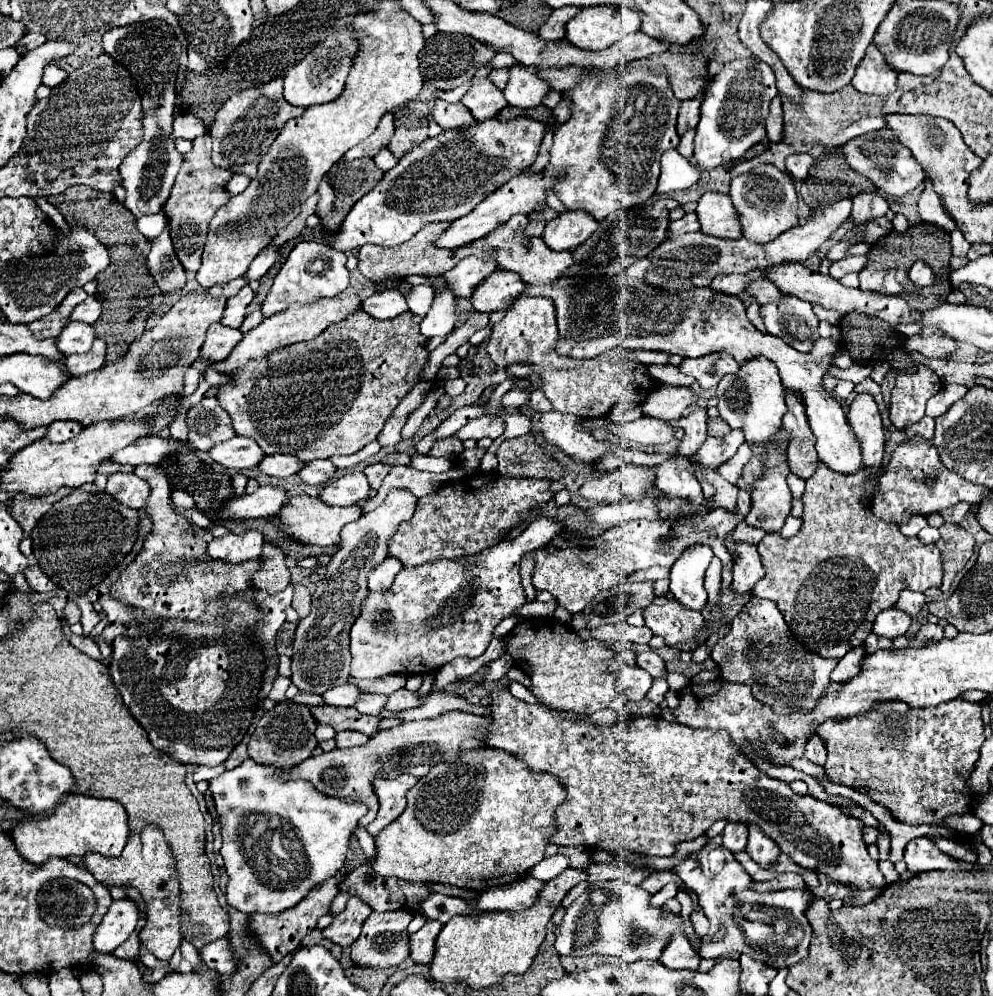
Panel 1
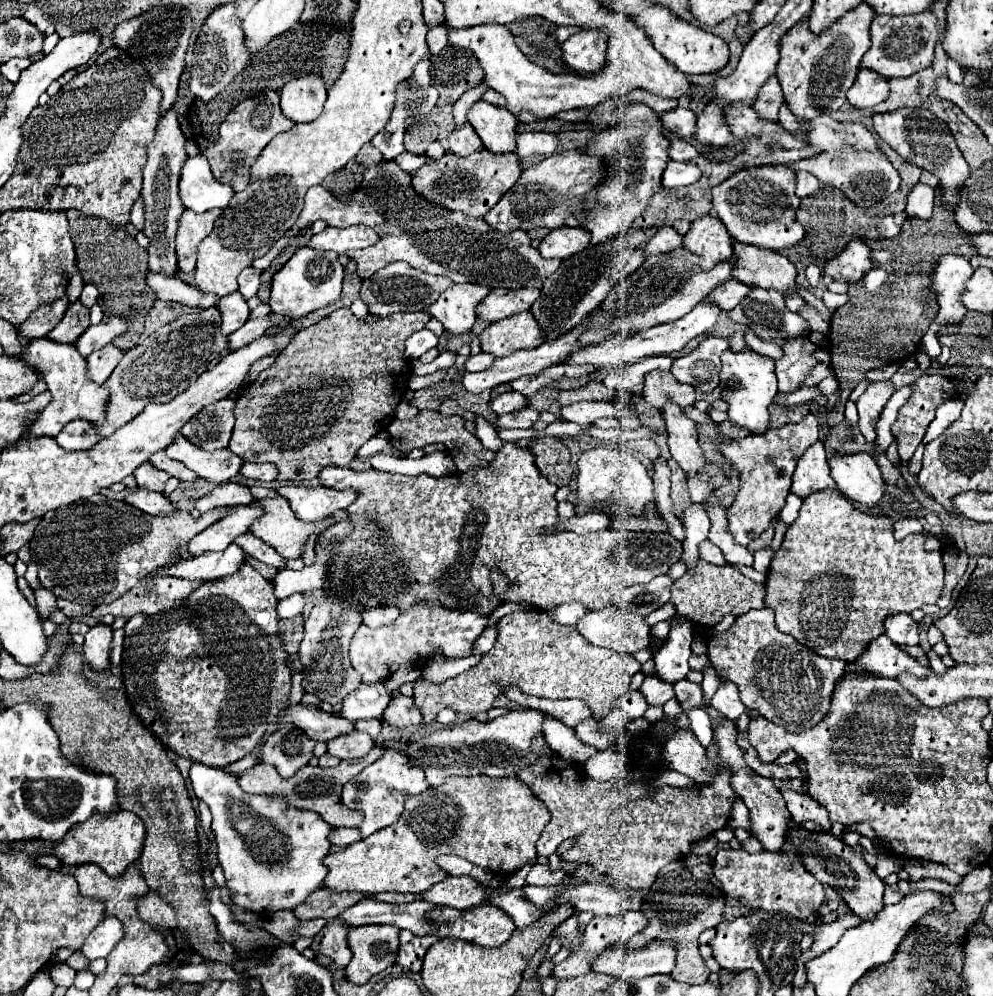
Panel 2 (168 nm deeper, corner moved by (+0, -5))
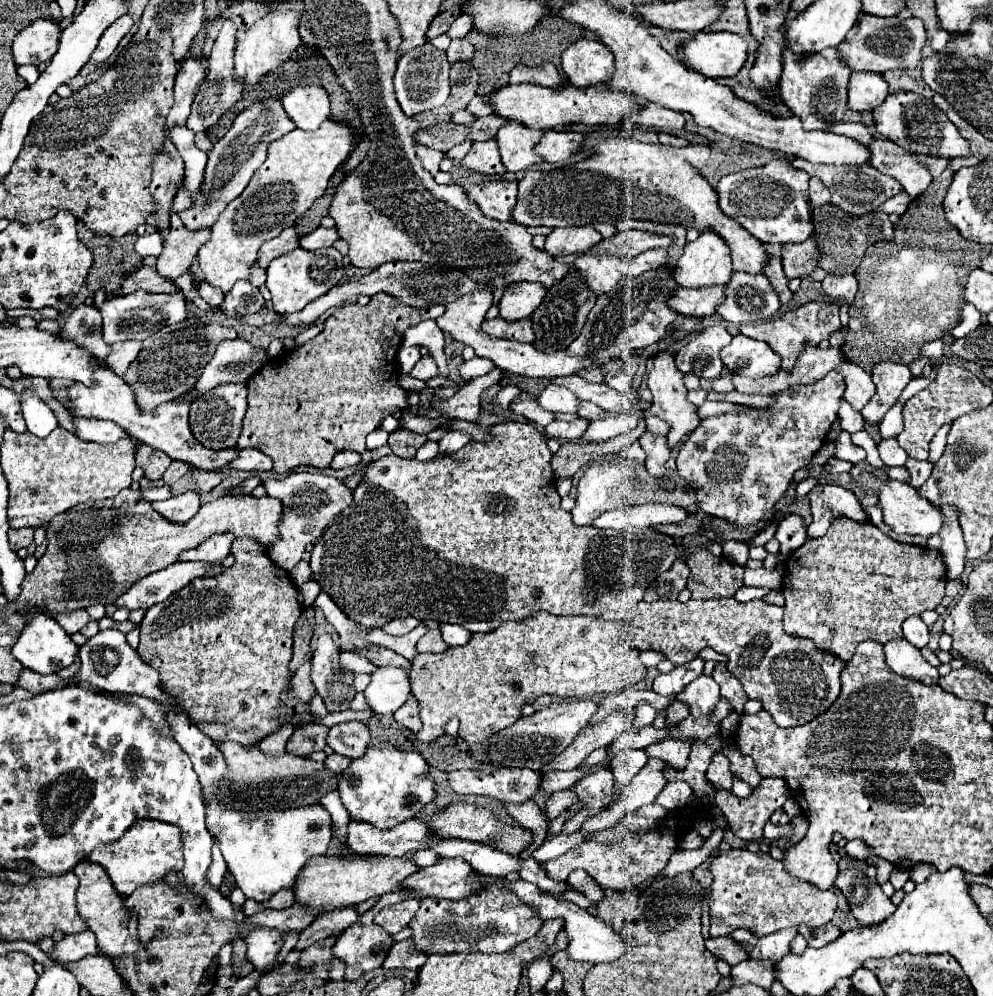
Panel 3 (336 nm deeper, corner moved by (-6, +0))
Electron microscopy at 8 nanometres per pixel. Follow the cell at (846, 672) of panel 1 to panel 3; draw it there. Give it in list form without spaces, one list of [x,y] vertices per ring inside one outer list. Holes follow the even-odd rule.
[[[905,638],[891,640],[883,648],[885,648],[887,664],[895,674],[913,678],[913,680],[921,680],[923,684],[939,682],[937,668],[927,664],[927,660],[921,656],[921,652],[913,644],[909,644]]]

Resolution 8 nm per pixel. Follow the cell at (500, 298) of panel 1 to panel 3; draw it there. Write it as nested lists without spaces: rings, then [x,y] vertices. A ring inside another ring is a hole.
[[[537,282],[511,284],[509,288],[505,288],[499,300],[499,316],[509,322],[529,318],[533,310],[541,304],[545,292],[545,286]]]

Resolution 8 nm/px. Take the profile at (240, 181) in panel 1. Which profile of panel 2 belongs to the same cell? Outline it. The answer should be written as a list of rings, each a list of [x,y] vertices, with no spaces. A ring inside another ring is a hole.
[[[203,155],[187,157],[179,181],[179,197],[185,209],[195,213],[203,213],[215,207],[225,209],[233,195],[235,193],[231,185],[223,185],[211,175],[209,161],[203,159]]]

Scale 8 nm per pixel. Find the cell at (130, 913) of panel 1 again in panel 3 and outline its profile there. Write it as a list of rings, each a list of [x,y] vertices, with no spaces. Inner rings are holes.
[[[85,930],[81,934],[65,936],[61,942],[57,942],[49,958],[57,962],[77,962],[85,956],[95,956],[95,954],[99,954],[97,940],[91,930]]]

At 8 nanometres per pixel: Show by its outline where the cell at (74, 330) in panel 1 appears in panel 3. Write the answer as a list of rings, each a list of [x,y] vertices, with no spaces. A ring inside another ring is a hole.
[[[137,290],[127,296],[115,296],[113,300],[105,300],[99,308],[103,316],[103,340],[105,344],[123,342],[123,340],[145,340],[163,326],[171,326],[183,318],[187,318],[185,298],[181,294],[169,296],[169,294],[151,294]]]

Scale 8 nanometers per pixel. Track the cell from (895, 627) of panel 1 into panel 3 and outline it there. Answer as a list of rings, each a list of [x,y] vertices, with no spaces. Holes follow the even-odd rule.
[[[909,616],[905,622],[903,622],[903,636],[917,648],[923,648],[927,646],[929,642],[929,628],[927,624],[919,618],[919,616]]]

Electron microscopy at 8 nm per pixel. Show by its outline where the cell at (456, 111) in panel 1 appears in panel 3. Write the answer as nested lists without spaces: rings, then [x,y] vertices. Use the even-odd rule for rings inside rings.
[[[495,140],[473,142],[469,154],[461,160],[461,166],[477,174],[505,174],[505,166],[501,162]]]

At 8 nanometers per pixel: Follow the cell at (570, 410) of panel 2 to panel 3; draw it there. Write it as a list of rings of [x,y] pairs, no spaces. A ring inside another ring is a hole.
[[[549,384],[541,392],[537,402],[549,412],[571,412],[571,414],[577,414],[577,408],[579,408],[579,398],[573,396],[573,392],[569,392],[567,388],[557,386],[557,384]]]

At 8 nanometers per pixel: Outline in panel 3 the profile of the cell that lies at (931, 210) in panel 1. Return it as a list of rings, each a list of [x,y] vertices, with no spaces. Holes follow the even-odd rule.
[[[873,136],[867,148],[871,154],[869,158],[871,166],[875,166],[883,174],[897,178],[903,190],[907,190],[911,198],[917,198],[927,190],[931,182],[931,174],[919,162],[915,162],[913,154],[905,152],[895,142],[877,136]]]

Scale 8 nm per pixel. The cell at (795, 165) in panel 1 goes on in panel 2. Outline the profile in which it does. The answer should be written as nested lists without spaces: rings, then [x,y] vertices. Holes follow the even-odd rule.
[[[797,171],[797,197],[809,197],[813,195],[817,189],[821,187],[821,183],[817,181],[815,175],[807,173],[807,171]]]

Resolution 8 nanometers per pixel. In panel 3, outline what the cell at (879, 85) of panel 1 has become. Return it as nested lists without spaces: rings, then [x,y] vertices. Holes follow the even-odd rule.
[[[853,72],[851,80],[849,80],[849,102],[847,106],[851,110],[873,110],[877,108],[885,98],[889,84],[885,82],[885,78],[881,74],[873,74],[873,72]]]

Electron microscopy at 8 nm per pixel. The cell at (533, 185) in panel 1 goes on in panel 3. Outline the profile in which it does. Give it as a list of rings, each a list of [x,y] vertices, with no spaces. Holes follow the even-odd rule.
[[[603,138],[593,154],[577,164],[555,168],[551,172],[527,170],[519,182],[513,220],[523,226],[583,226],[593,222],[615,224],[615,220],[657,220],[675,222],[685,228],[713,228],[731,248],[733,270],[747,274],[765,274],[769,254],[741,224],[725,216],[717,204],[717,192],[711,184],[671,148],[659,148],[629,138]]]

